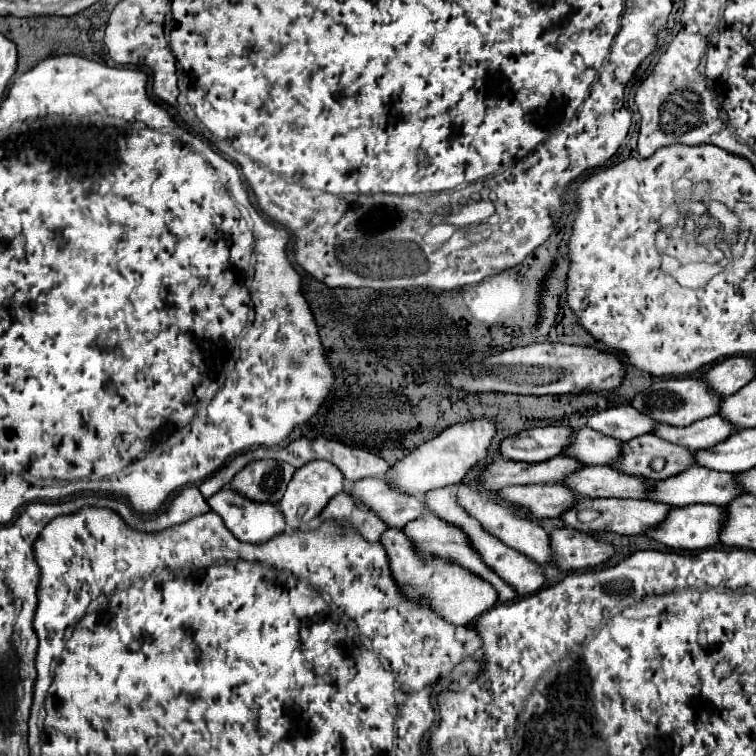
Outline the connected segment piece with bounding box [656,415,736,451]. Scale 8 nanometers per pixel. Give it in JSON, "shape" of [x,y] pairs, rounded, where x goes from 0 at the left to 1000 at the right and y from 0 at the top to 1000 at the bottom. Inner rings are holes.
{"shape":[[[942,549],[937,554],[926,554],[910,565],[889,565],[889,562],[870,562],[868,575],[889,583],[894,589],[902,589],[913,597],[939,594],[942,589],[960,583],[963,575],[968,575],[974,565],[966,557],[958,557],[952,549]]]}

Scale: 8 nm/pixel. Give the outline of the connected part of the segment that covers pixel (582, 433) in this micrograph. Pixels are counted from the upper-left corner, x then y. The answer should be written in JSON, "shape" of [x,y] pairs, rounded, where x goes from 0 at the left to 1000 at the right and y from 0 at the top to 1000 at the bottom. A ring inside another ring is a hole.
{"shape":[[[780,565],[765,567],[759,573],[757,591],[749,594],[749,602],[762,604],[772,615],[815,615],[823,599],[823,583],[796,575],[794,570],[786,570]]]}

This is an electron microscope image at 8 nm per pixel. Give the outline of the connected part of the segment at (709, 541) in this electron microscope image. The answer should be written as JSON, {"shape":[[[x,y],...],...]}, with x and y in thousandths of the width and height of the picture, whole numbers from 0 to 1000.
{"shape":[[[947,668],[892,671],[881,689],[857,705],[857,710],[889,726],[939,726],[952,721],[952,705],[963,676]]]}

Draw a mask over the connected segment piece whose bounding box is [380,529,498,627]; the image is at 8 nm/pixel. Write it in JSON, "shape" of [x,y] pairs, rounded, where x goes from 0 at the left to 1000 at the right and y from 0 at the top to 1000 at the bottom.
{"shape":[[[513,700],[503,716],[508,718],[519,758],[534,784],[540,790],[566,792],[569,800],[595,824],[619,829],[656,800],[656,779],[651,779],[651,774],[638,763],[619,758],[619,753],[606,753],[606,747],[598,747],[595,742],[582,742],[582,737],[566,737],[566,742],[561,742],[561,737],[550,737],[550,731],[545,731],[545,721],[540,721],[540,710],[534,710],[534,700]]]}

